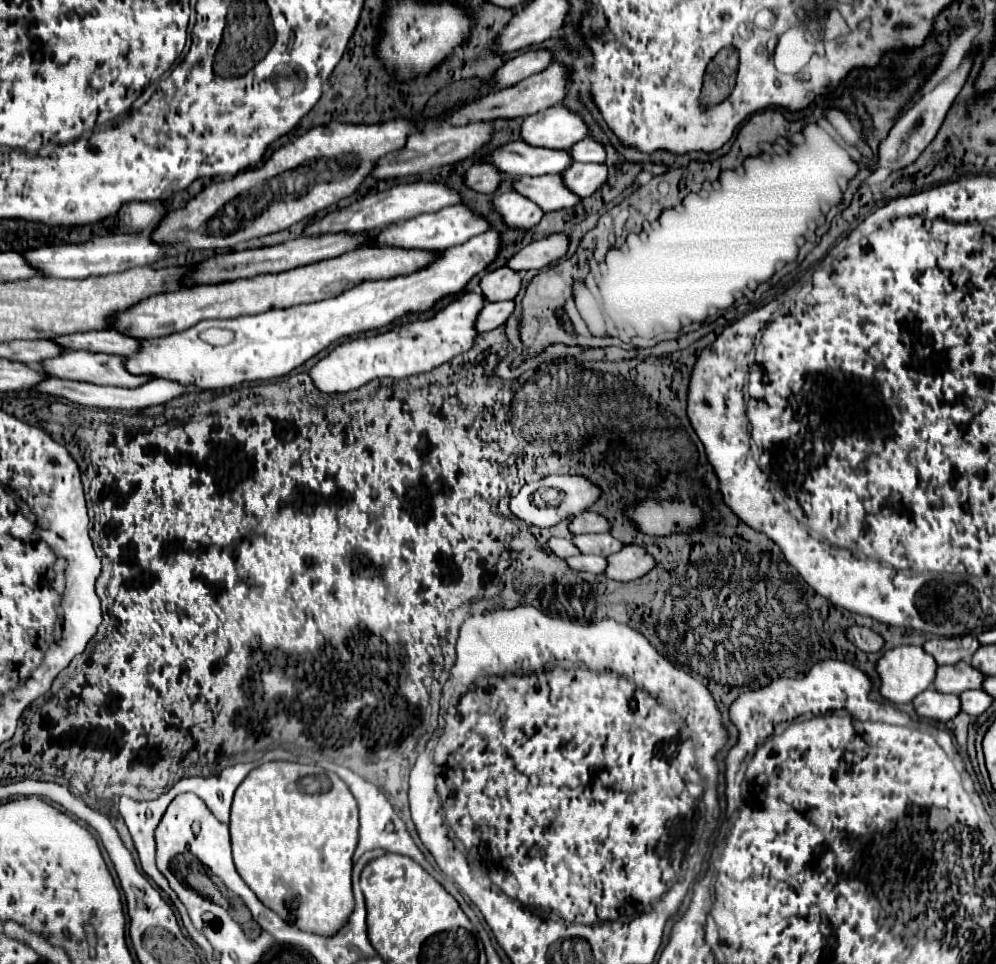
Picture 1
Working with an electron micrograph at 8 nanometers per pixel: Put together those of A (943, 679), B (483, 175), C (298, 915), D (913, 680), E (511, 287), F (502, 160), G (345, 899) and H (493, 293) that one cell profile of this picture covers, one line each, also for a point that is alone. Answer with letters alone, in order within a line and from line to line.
A
B
C G
D
E H
F

